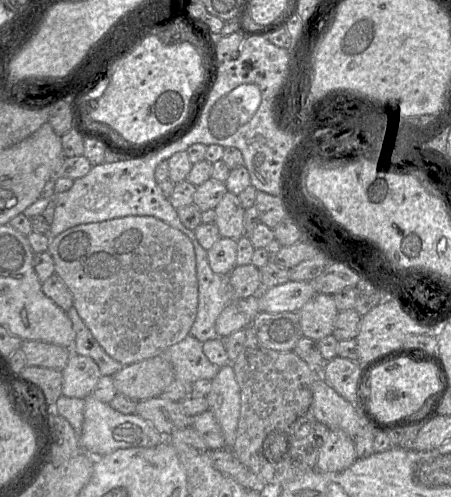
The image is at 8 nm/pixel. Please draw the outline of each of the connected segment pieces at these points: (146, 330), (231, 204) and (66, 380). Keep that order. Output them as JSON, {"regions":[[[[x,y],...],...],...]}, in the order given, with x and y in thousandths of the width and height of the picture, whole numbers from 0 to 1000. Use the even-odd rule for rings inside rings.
{"regions":[[[[275,435],[224,447],[175,451],[153,459],[111,483],[106,507],[122,531],[122,551],[149,575],[162,596],[162,616],[233,708],[273,734],[359,714],[377,696],[404,686],[424,664],[439,620],[439,563],[435,513],[415,473],[339,435]]],[[[503,384],[475,425],[475,449],[490,477],[528,483],[543,473],[539,451],[543,421],[532,410],[525,392]]],[[[160,710],[137,746],[137,795],[191,801],[208,785],[224,751],[215,730],[197,716]]]]}

